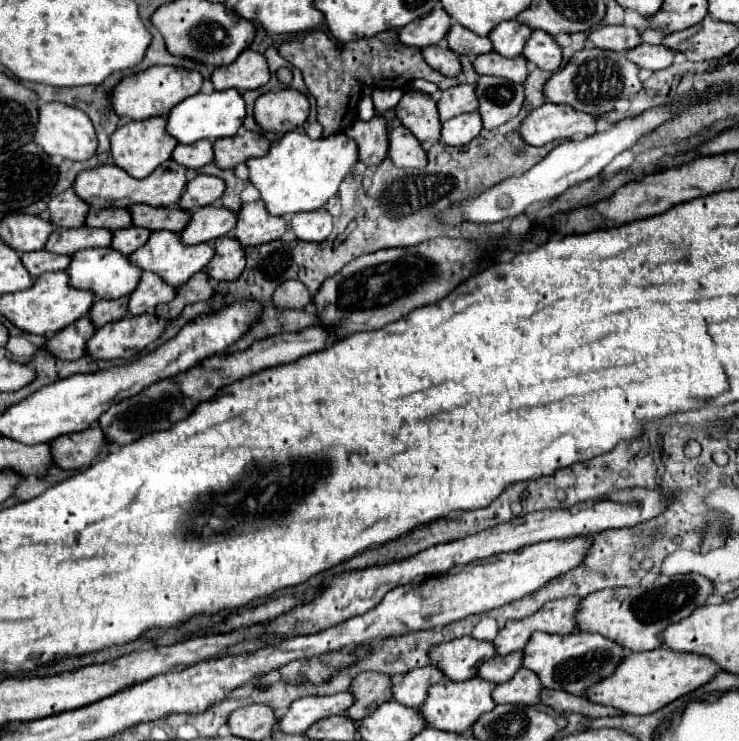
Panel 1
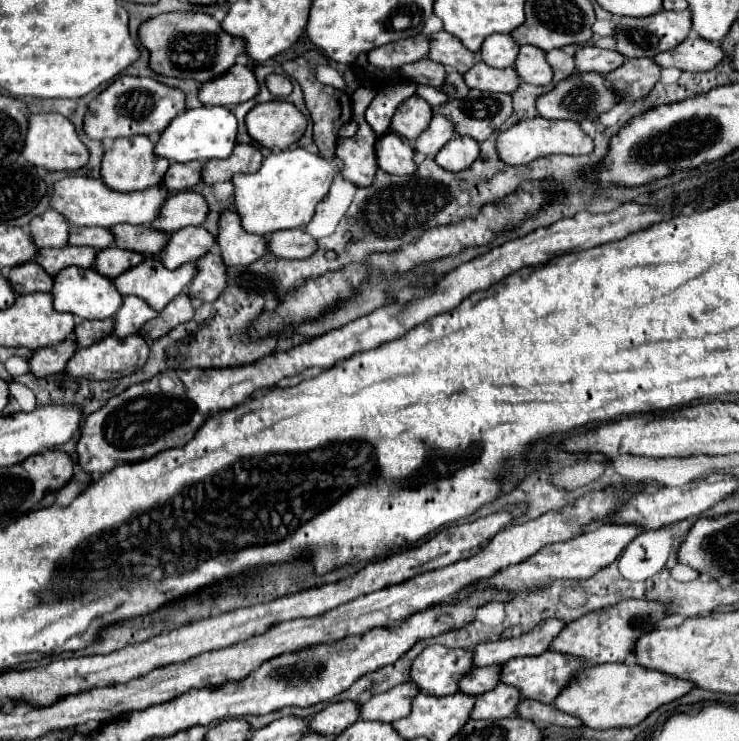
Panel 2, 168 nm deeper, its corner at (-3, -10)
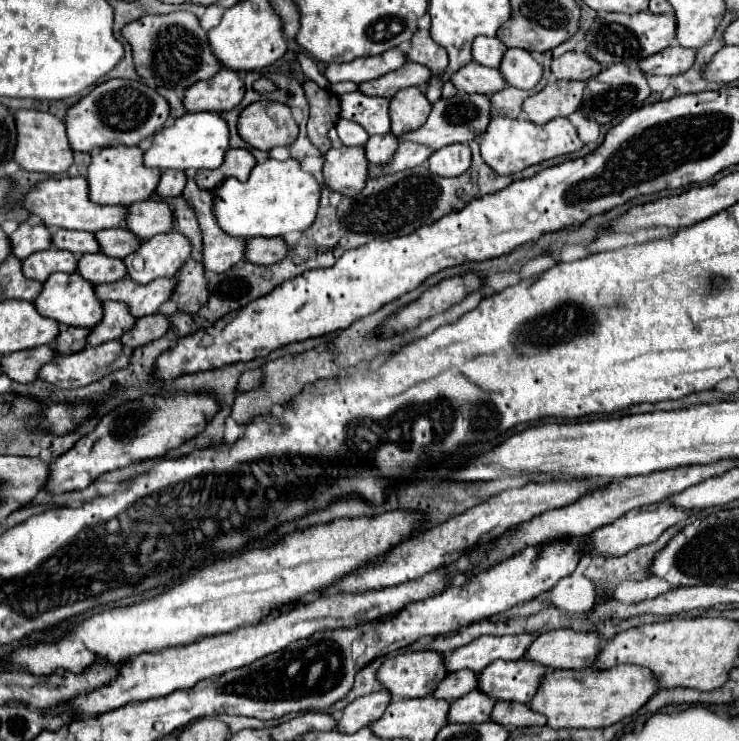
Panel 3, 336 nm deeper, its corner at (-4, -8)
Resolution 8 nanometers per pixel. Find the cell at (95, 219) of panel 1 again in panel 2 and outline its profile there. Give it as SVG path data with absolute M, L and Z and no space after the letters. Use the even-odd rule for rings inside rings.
M77 227L69 229L69 245L89 245L95 249L107 249L115 245L115 237L105 227Z

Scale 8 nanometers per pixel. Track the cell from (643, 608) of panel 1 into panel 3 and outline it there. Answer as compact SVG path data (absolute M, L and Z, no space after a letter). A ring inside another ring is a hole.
M558 629L538 635L524 653L524 659L548 669L586 669L594 663L600 649L596 633L576 633Z

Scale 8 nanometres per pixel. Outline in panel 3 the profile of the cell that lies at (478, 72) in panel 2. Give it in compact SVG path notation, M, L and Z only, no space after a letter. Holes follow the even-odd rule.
M470 61L462 69L450 75L450 83L464 93L482 93L482 95L492 95L498 89L502 89L506 83L502 81L502 75L498 69L486 69L484 65L478 65Z

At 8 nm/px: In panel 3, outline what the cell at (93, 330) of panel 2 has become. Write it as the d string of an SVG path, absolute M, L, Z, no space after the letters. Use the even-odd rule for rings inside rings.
M62 327L60 335L56 337L56 345L54 345L56 355L70 355L70 353L76 353L76 351L84 349L86 347L86 337L88 337L86 329Z

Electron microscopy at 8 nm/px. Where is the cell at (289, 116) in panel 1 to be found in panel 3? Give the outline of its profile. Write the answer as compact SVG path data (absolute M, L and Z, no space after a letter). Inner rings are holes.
M256 101L240 113L238 133L250 147L270 151L276 145L294 143L298 137L298 123L288 105Z

